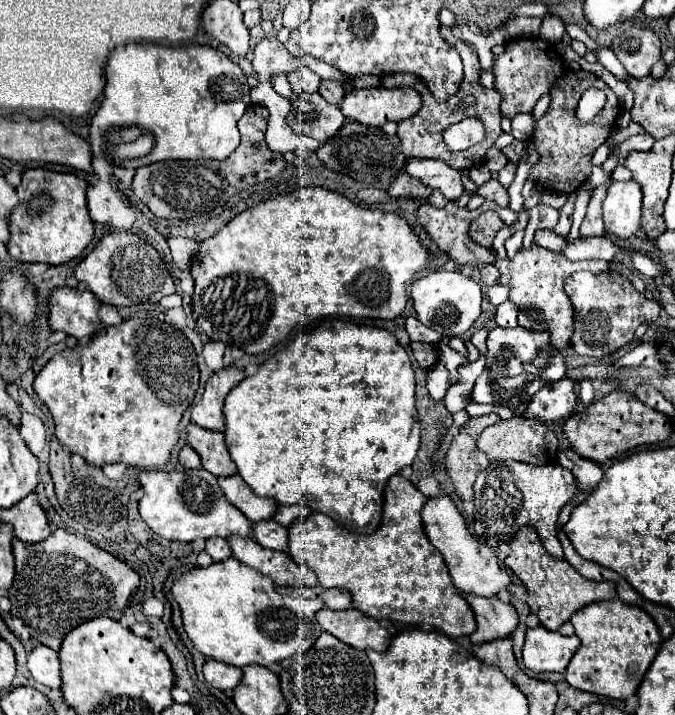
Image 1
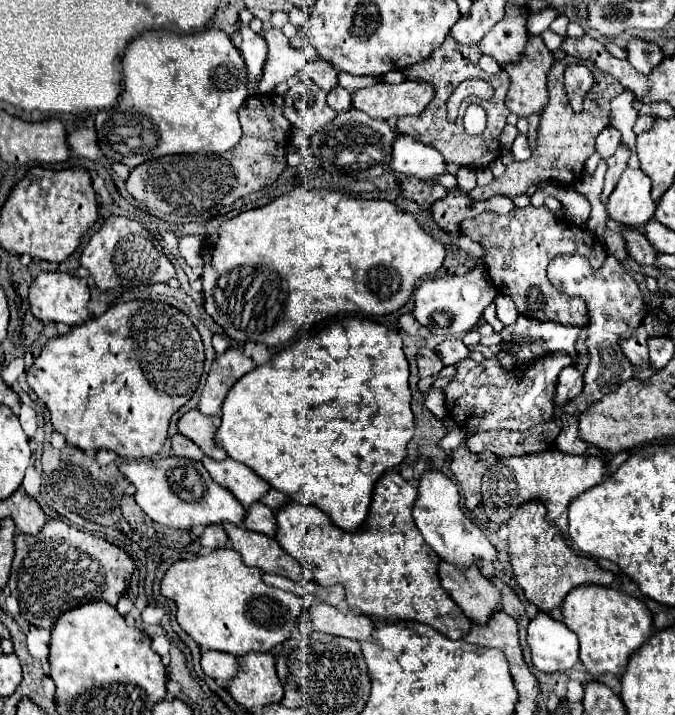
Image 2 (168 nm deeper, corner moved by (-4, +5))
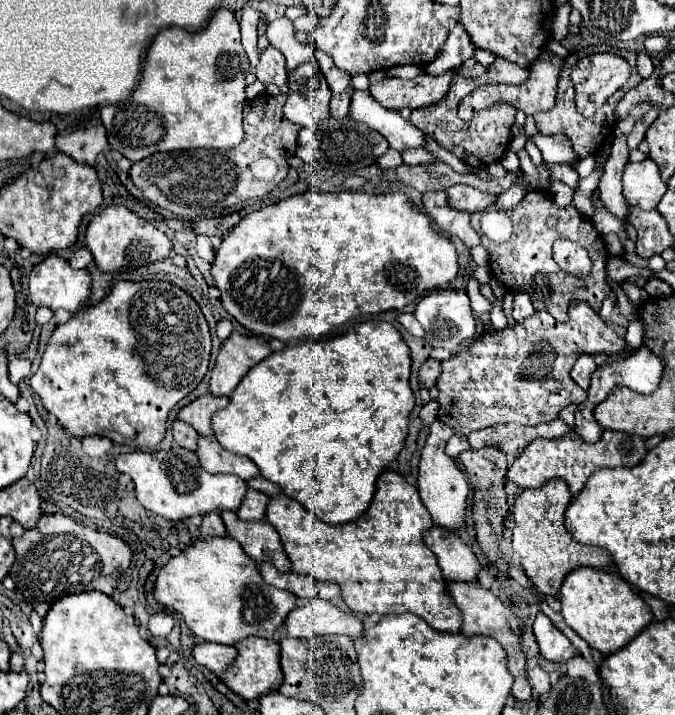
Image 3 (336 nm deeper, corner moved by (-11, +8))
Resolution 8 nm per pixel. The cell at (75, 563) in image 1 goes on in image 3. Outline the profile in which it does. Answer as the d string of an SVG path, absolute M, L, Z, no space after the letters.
M43 514L35 528L25 530L19 538L13 538L13 548L17 552L17 560L9 576L23 600L41 618L45 618L55 600L69 594L99 590L113 596L117 582L129 568L133 556L129 544L125 544L119 536L97 532L63 514Z

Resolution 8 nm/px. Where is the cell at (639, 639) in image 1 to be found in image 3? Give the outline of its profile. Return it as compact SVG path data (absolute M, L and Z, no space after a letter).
M579 568L567 574L561 586L561 604L565 622L603 656L625 648L629 640L633 640L653 622L651 606L621 576L595 568Z

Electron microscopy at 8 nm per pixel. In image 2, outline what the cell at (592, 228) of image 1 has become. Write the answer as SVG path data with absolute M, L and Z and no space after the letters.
M620 143L620 147L616 149L616 153L608 159L608 171L606 171L606 179L604 179L604 191L602 191L602 201L606 201L610 197L610 193L614 191L622 171L626 169L626 163L628 163L628 157L630 157L630 147Z

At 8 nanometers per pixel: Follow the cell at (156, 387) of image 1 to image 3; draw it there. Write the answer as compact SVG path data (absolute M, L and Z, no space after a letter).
M147 280L147 282L117 282L111 290L111 294L107 294L99 304L89 306L81 312L77 312L69 322L59 324L53 332L53 336L49 338L49 344L45 348L45 354L41 358L39 370L31 376L29 384L31 388L39 394L45 410L49 414L53 414L59 424L69 430L75 438L85 438L85 436L103 436L113 440L115 444L125 444L133 450L143 450L143 452L153 452L159 450L161 440L165 438L165 428L167 428L167 416L169 412L179 404L179 400L183 400L185 396L189 396L193 392L193 388L199 386L199 382L203 380L207 368L209 368L209 354L211 354L211 338L209 338L209 326L205 322L205 316L201 312L201 308L197 306L197 302L185 294L181 288L173 286L171 282L157 282L157 280Z

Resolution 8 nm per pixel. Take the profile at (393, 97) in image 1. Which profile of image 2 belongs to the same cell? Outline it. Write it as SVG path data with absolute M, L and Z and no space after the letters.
M406 79L398 85L376 83L352 95L352 105L372 119L388 119L392 115L416 115L432 101L434 87L424 79Z

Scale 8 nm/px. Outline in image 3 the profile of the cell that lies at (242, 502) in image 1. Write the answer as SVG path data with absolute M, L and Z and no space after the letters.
M199 436L197 456L201 466L211 474L235 474L245 482L261 476L259 468L251 460L243 456L231 456L231 452L227 452L225 448L219 448L219 442L215 438L211 440L211 438Z

